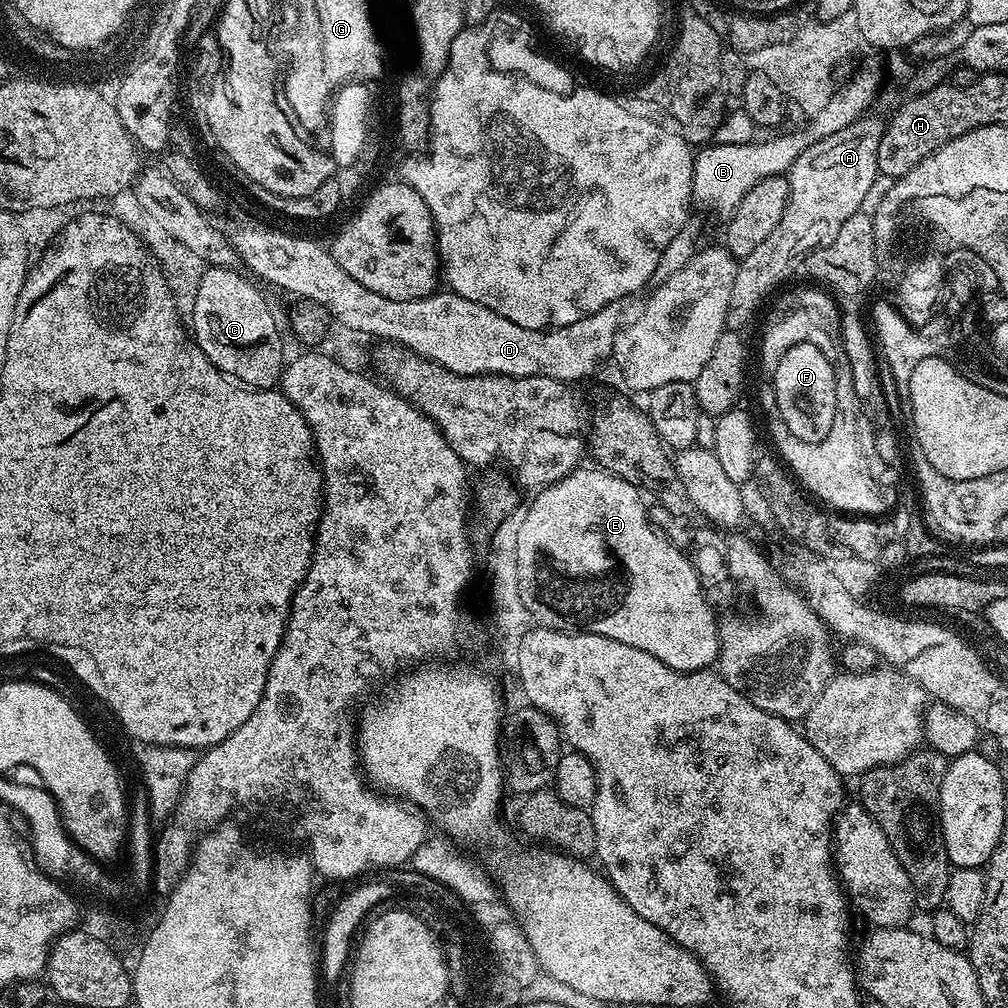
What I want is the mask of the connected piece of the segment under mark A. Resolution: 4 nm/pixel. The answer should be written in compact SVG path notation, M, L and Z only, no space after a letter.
M864 114L845 129L814 142L794 158L794 166L786 174L788 178L788 201L786 210L782 210L782 218L778 218L778 226L770 230L766 242L762 242L751 254L746 254L737 266L737 277L730 293L727 327L732 330L743 329L743 324L760 308L760 303L795 270L803 265L814 249L821 244L828 244L842 230L842 222L850 218L850 214L861 211L865 207L864 199L872 192L878 181L876 171L876 151L878 142L884 133L885 121L872 114Z

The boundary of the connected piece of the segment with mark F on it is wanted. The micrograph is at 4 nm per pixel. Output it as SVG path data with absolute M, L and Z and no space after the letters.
M816 342L790 346L790 350L780 355L776 373L770 377L774 382L777 405L782 410L786 409L791 433L808 443L817 443L826 438L834 421L836 368L820 348L823 347Z

